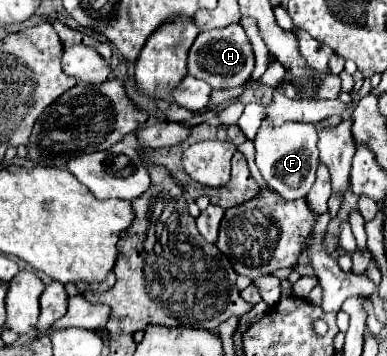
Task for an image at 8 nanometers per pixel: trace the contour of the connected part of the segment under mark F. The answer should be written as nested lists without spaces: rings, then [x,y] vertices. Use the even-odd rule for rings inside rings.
[[[263,123],[255,137],[255,163],[263,179],[283,197],[283,199],[301,199],[309,193],[315,183],[315,171],[319,165],[317,151],[317,131],[309,123],[285,123],[281,127],[271,127]]]

